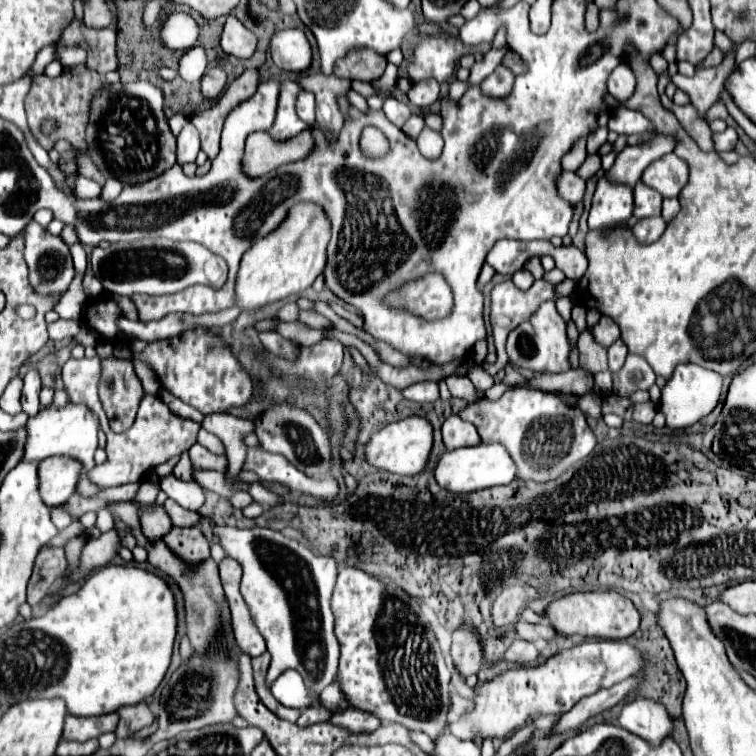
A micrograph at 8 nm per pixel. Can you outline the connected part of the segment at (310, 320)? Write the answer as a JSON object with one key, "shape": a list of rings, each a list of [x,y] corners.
{"shape":[[[300,311],[300,321],[310,325],[310,327],[316,327],[316,329],[328,329],[332,327],[332,321],[328,321],[324,315],[320,313],[314,313],[314,311]]]}

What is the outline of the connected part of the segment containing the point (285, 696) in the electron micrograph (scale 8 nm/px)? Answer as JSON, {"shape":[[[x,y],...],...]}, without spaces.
{"shape":[[[284,671],[272,685],[272,695],[284,705],[294,709],[306,709],[314,705],[314,693],[302,685],[302,677],[298,671]]]}

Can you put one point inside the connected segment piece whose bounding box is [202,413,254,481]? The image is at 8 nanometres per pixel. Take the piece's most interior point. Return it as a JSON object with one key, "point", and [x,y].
{"point":[229,429]}

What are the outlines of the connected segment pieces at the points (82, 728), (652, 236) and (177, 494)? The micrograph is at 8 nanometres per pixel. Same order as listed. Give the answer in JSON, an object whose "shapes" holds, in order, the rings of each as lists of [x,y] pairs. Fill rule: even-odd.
{"shapes":[[[[108,713],[108,715],[98,715],[98,717],[66,717],[64,725],[64,739],[70,741],[88,741],[94,737],[100,737],[102,733],[114,731],[120,721],[118,713]]],[[[648,217],[640,219],[634,227],[632,233],[640,243],[654,243],[666,229],[666,221],[662,217]]],[[[164,475],[160,477],[160,489],[178,505],[182,505],[184,509],[190,511],[198,511],[204,503],[204,495],[200,485],[196,485],[194,481],[182,481],[174,475]]]]}

